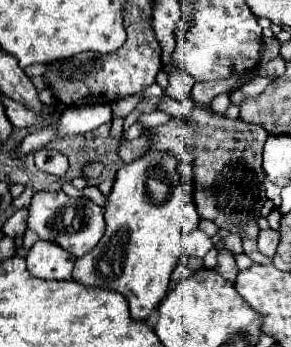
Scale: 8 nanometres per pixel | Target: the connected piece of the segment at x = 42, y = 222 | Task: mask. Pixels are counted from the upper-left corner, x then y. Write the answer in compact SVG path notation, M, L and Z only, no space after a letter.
M36 191L28 207L26 223L28 223L28 229L32 229L40 239L54 241L74 257L82 257L82 253L88 253L90 249L94 249L94 245L104 235L104 227L106 227L102 207L82 197L72 199L62 191Z

